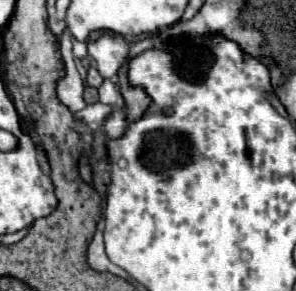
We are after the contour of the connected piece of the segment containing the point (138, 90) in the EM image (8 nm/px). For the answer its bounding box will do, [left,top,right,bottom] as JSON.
[119,66,151,120]

